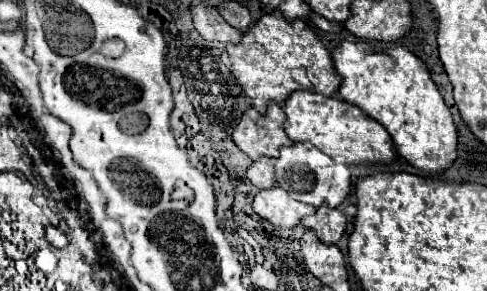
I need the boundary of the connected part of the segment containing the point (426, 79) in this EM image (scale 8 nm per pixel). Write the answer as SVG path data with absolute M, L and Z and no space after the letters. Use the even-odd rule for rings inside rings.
M343 41L333 51L333 61L343 79L339 95L381 123L391 135L397 153L409 165L427 173L443 173L451 167L457 159L457 129L449 107L421 59L405 47L395 47L391 53L377 53L367 47L367 41Z

